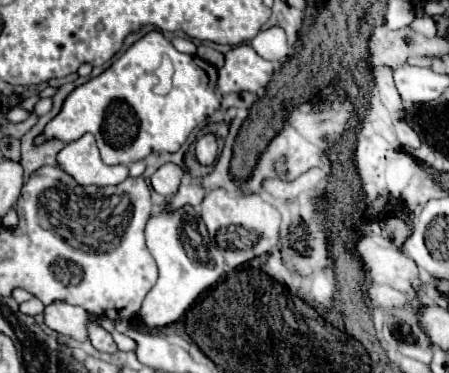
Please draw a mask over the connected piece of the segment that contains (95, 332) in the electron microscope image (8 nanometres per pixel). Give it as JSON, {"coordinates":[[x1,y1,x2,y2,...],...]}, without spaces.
{"coordinates":[[92,319,92,321,88,323,88,341,90,341,92,347,96,347,98,351,106,351,106,353,114,353,114,351,116,351,116,343,114,343,112,335,110,335,106,329,102,329,96,319]]}

